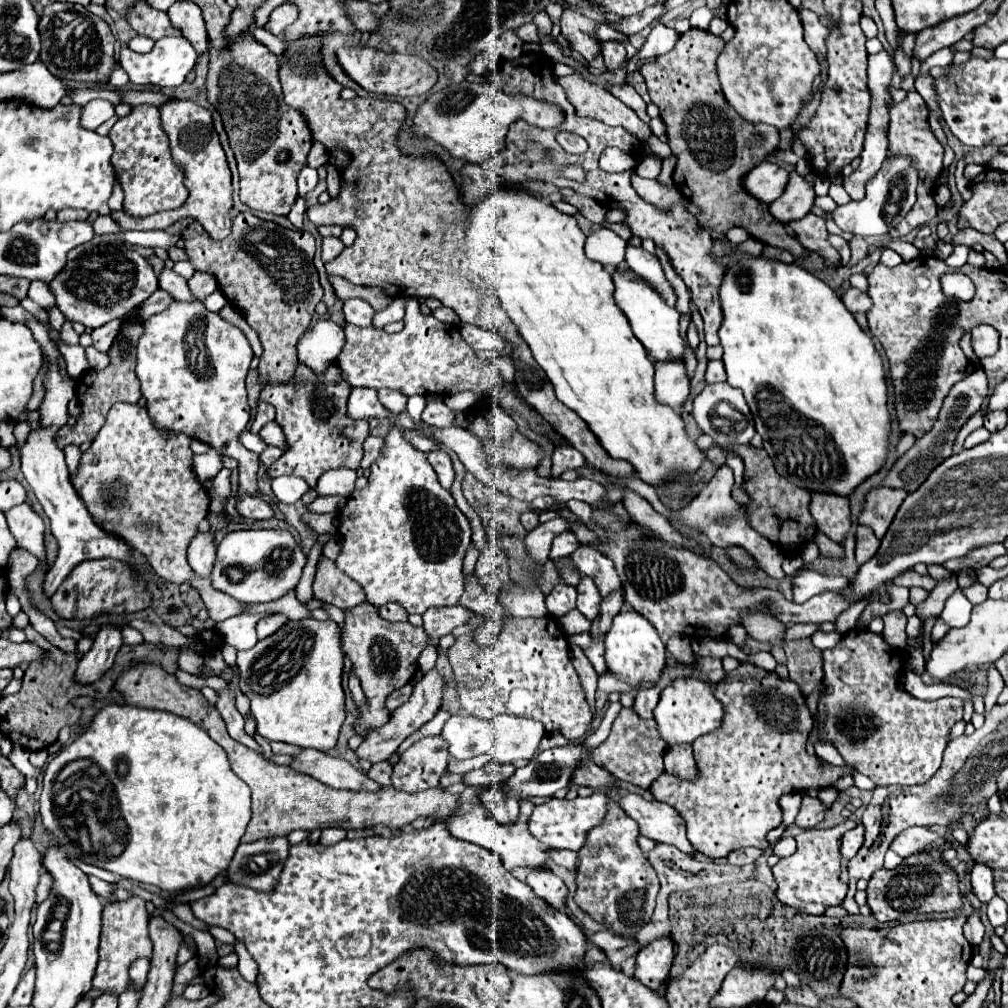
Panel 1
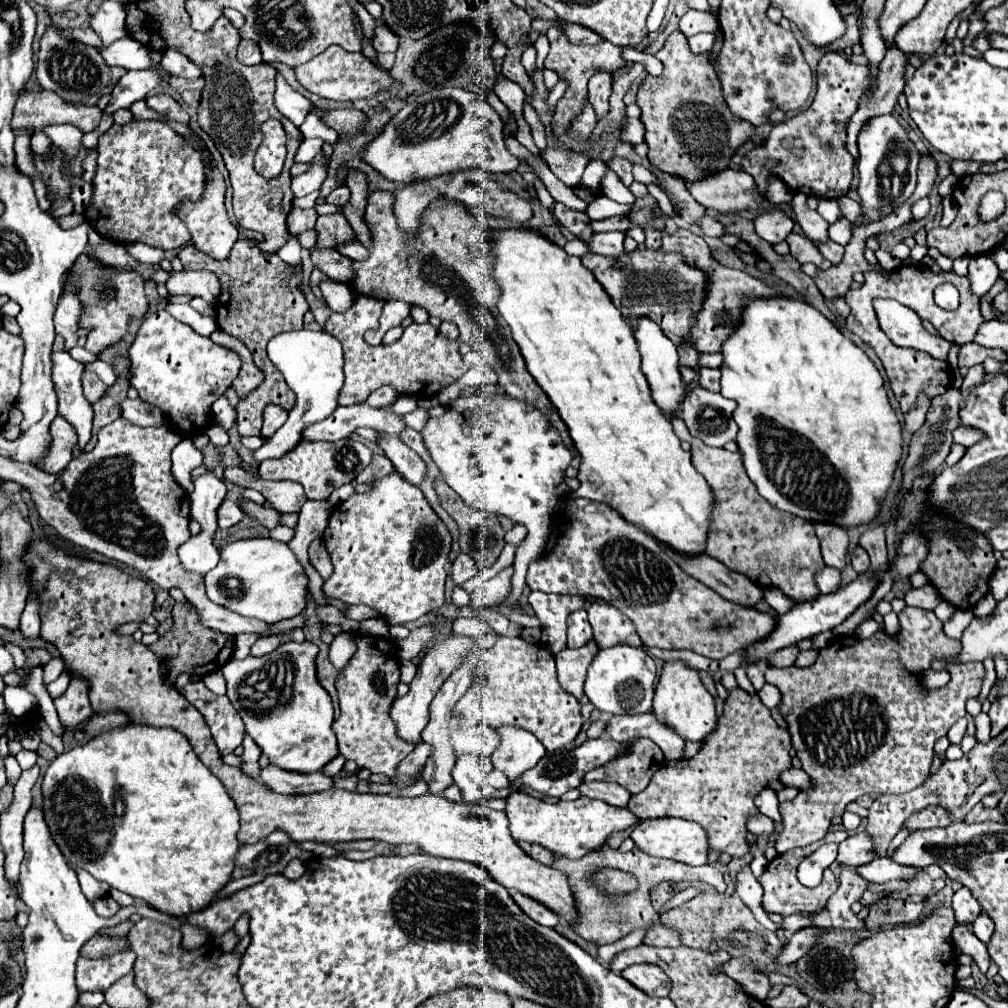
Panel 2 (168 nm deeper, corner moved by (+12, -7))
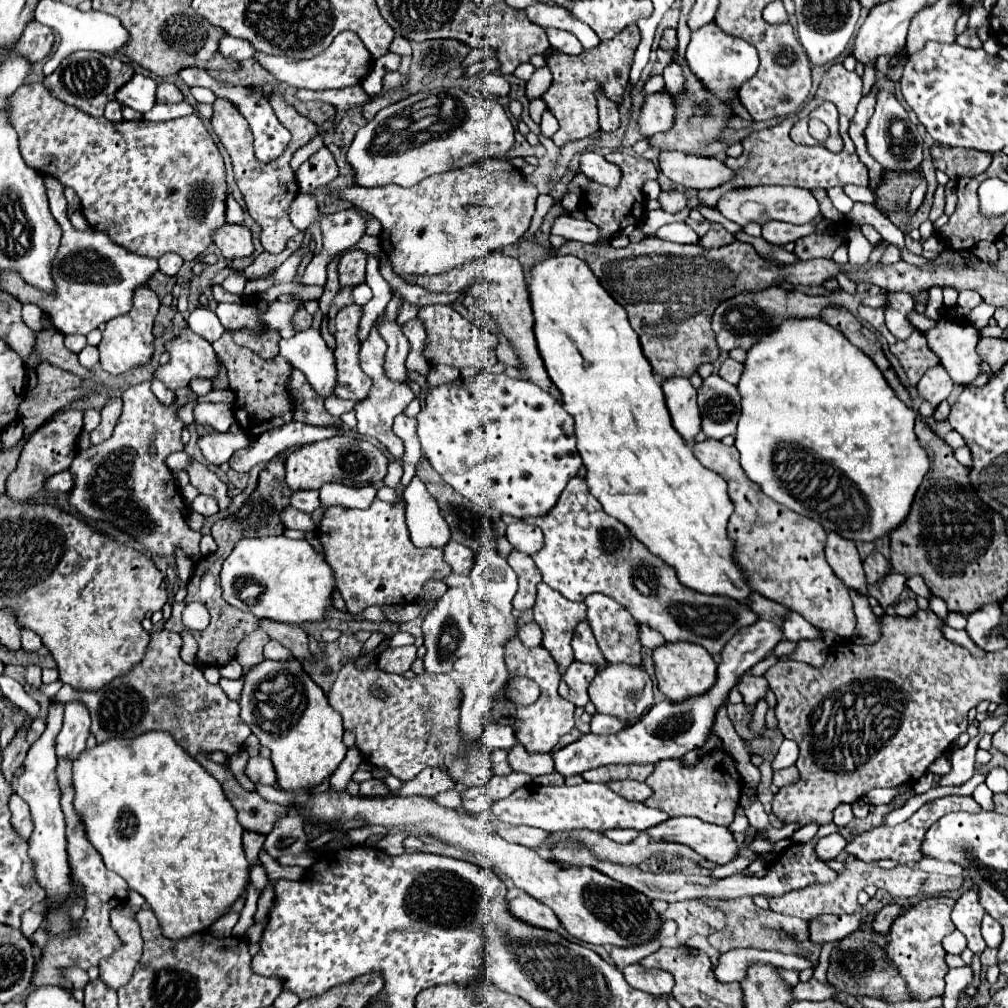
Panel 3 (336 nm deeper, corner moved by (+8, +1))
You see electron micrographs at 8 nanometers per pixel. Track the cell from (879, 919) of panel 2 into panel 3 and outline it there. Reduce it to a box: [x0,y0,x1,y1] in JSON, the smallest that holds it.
[873,905,901,935]

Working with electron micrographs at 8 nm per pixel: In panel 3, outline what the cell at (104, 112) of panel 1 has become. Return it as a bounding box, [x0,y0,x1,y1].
[117,75,157,113]

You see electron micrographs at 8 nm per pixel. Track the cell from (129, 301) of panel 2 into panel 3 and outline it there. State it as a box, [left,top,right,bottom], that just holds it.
[99,287,161,375]

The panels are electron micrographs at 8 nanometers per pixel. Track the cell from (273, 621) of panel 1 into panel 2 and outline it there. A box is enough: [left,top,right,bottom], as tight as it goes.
[251,635,281,657]

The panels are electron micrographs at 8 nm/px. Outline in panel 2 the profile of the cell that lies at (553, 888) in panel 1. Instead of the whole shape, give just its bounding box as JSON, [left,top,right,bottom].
[513,893,559,927]

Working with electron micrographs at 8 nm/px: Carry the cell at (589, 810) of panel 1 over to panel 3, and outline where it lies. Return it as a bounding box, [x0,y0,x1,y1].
[493,783,671,833]

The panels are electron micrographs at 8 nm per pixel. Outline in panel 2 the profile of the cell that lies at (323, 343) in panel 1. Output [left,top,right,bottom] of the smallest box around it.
[253,331,343,463]

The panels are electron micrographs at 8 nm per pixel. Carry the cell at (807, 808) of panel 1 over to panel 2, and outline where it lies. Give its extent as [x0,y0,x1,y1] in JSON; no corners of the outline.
[765,607,983,853]

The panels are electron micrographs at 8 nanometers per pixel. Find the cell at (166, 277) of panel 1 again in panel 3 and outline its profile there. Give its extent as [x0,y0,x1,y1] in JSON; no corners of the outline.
[187,307,223,343]

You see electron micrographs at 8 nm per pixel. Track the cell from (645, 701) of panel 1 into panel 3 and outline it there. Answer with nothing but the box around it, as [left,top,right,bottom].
[589,713,625,735]

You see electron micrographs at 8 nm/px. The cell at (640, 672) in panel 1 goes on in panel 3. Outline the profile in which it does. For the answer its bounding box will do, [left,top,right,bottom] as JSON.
[589,665,653,725]

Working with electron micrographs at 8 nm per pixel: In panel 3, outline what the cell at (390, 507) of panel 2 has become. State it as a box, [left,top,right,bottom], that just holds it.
[317,499,451,615]

